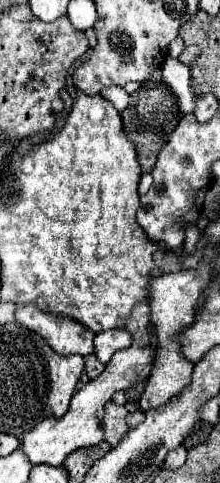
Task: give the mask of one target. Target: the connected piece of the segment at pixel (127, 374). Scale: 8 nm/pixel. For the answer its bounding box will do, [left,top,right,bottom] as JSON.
[22,301,154,467]

